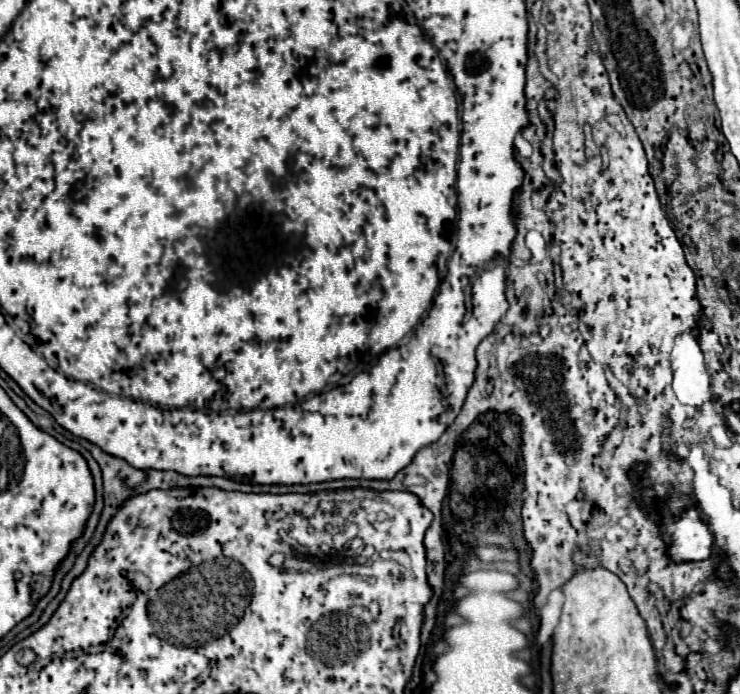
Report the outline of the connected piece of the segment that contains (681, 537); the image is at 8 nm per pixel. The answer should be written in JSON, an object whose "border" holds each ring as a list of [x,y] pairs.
{"border":[[[691,507],[681,517],[663,517],[663,533],[669,537],[669,557],[681,561],[701,561],[711,557],[713,533],[699,519],[699,509]]]}

